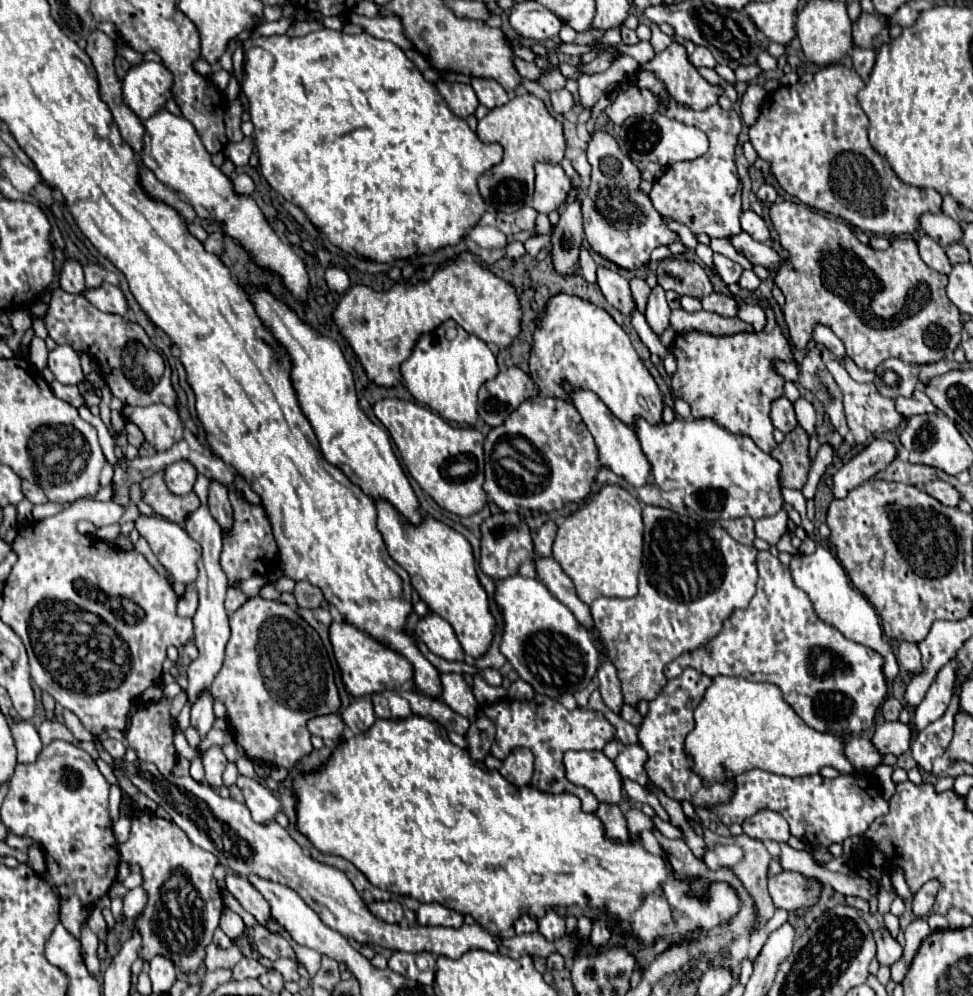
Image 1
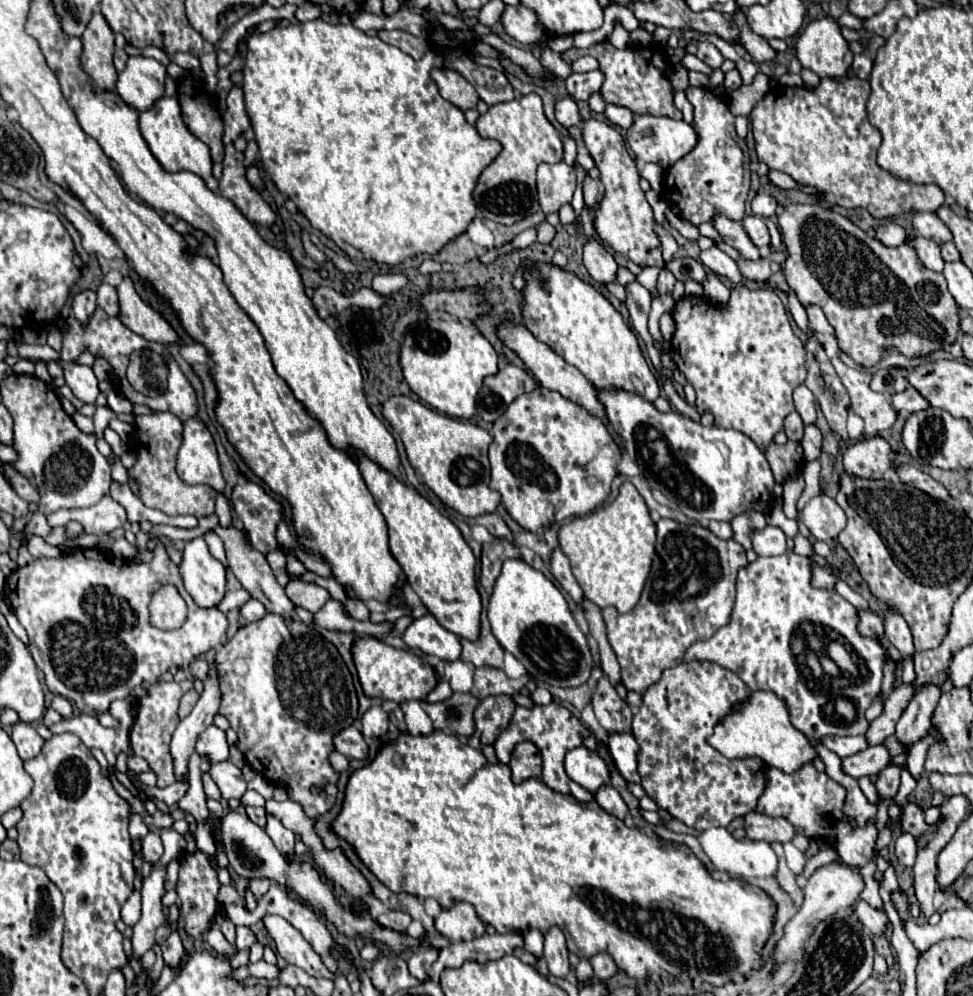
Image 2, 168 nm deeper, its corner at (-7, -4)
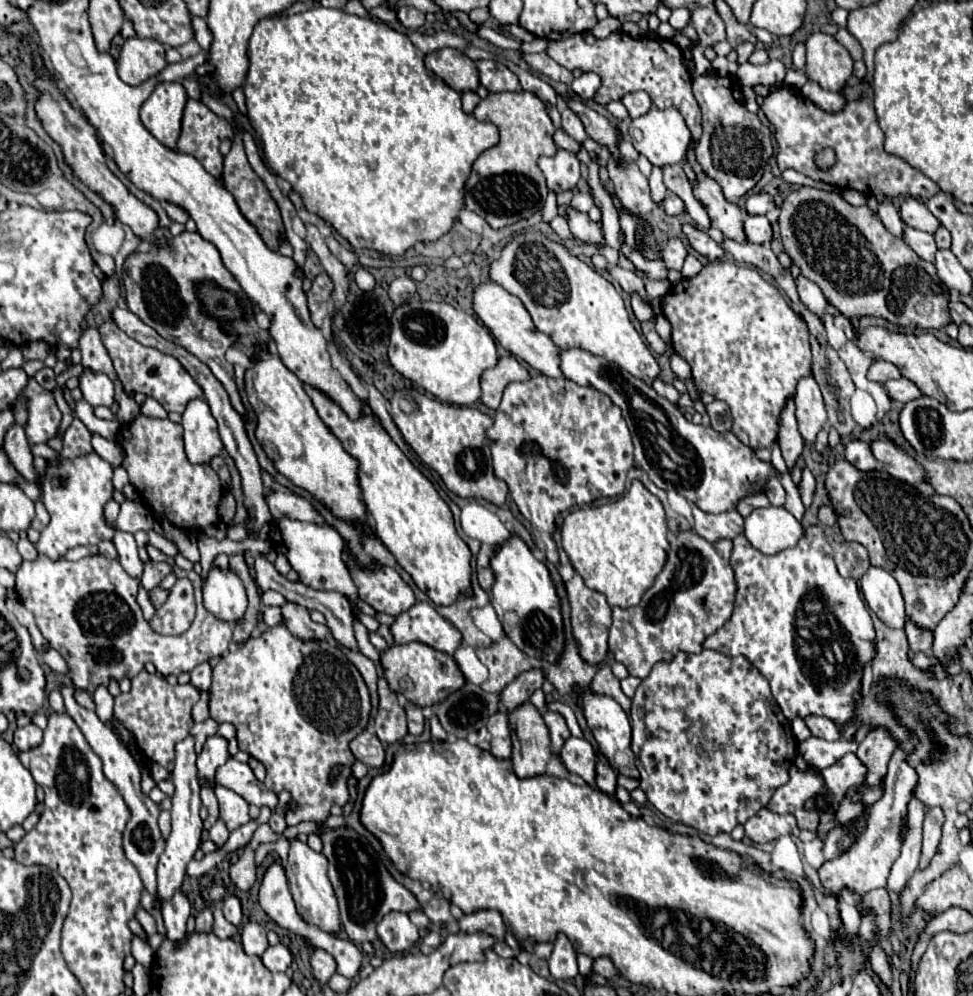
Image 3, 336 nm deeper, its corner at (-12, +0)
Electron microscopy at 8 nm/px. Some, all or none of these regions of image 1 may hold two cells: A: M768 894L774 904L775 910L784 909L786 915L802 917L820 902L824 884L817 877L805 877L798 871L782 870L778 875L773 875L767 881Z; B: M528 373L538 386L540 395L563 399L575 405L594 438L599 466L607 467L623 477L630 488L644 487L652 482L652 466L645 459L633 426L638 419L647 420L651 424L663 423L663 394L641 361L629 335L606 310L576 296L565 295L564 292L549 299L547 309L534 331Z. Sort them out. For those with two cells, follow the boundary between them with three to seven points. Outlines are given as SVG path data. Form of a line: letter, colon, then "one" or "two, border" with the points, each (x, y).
A: one
B: two, border (573, 403), (563, 387), (566, 383), (573, 389), (589, 390), (620, 421), (632, 429)

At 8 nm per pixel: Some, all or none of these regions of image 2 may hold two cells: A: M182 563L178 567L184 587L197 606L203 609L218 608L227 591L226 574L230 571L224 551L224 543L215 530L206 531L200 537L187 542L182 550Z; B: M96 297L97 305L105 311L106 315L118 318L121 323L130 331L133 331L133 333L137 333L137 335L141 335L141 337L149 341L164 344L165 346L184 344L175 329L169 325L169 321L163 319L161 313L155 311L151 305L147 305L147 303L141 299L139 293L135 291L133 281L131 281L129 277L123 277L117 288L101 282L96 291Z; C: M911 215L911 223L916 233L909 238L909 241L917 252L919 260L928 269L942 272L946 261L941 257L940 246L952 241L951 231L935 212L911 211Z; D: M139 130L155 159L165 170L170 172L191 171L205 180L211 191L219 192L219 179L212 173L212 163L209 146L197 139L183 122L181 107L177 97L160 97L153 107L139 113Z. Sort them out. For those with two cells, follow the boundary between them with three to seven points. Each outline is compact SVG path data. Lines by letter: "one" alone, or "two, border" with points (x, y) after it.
A: two, border (202, 536), (208, 551), (225, 567), (227, 572)
B: two, border (116, 288), (119, 305), (118, 318)
C: two, border (916, 233), (930, 238), (940, 245)
D: one

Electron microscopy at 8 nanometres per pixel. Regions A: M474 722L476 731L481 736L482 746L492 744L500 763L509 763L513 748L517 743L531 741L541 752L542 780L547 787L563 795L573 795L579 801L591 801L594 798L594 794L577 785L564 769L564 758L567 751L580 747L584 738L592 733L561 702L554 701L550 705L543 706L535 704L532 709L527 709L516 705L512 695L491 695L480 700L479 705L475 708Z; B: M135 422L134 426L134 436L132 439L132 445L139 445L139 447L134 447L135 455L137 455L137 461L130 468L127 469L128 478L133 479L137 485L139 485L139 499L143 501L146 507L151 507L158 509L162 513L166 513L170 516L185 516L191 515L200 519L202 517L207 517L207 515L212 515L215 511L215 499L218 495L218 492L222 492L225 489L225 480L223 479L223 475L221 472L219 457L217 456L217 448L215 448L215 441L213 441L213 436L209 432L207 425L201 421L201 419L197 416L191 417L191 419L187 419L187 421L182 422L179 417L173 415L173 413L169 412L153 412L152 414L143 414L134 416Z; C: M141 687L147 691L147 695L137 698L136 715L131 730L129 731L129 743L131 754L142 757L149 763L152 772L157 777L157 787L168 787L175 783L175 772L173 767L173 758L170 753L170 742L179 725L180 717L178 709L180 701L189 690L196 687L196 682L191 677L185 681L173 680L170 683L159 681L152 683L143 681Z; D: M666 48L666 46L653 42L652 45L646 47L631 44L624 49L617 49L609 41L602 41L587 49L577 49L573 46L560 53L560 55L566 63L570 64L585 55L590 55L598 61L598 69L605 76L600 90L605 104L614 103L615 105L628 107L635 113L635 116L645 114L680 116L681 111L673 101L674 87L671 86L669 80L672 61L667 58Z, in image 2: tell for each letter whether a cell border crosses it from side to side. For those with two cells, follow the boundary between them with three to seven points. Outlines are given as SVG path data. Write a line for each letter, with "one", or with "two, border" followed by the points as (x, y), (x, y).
A: two, border (516, 705), (508, 725), (494, 739), (492, 744)
B: two, border (183, 422), (181, 442), (175, 459), (176, 473), (189, 484), (204, 483), (218, 491)
C: one
D: one

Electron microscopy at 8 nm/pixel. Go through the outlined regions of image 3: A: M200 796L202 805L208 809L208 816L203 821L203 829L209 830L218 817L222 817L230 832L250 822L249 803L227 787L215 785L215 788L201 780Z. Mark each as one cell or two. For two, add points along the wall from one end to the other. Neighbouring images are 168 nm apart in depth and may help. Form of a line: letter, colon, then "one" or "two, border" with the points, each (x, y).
A: two, border (215, 788), (214, 793), (218, 803), (219, 815)

